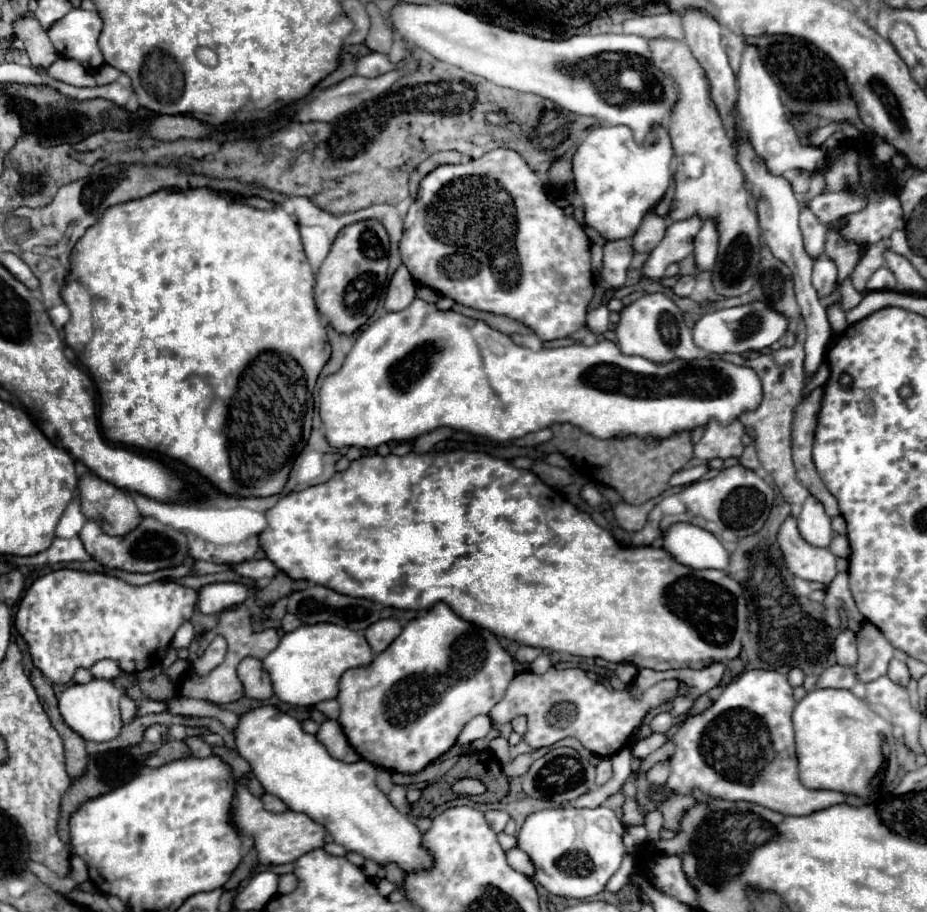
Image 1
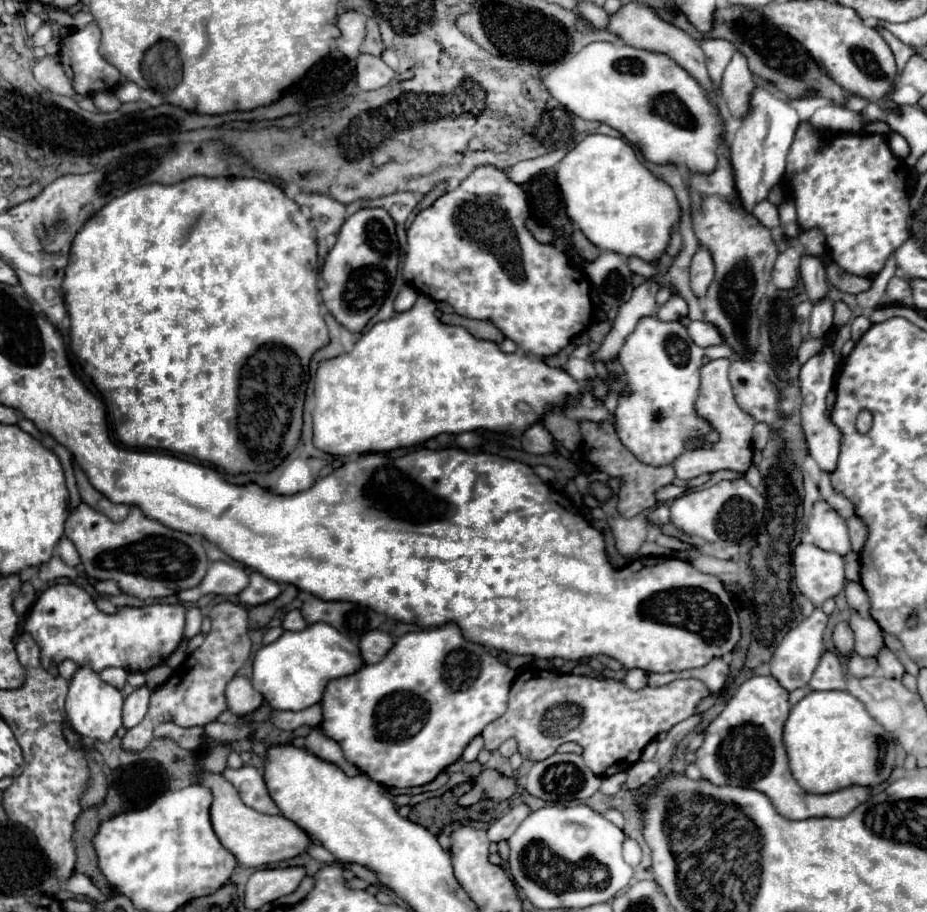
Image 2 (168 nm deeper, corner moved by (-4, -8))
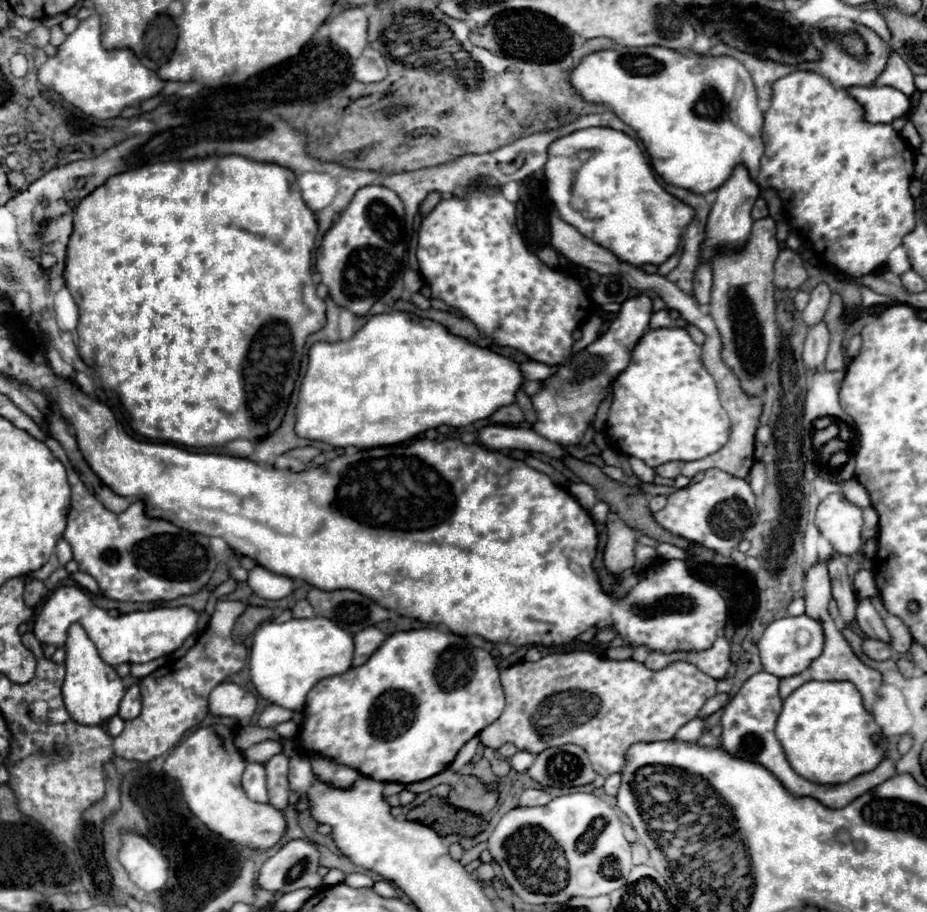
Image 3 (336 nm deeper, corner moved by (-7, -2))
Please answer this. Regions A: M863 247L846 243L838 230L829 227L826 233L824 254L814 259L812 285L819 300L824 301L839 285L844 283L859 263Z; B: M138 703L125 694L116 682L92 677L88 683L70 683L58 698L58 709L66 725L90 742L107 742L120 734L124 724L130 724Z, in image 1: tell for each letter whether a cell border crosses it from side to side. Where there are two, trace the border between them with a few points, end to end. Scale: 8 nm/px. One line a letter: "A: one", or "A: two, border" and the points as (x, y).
A: two, border (823, 254), (836, 267), (836, 281), (839, 284)
B: two, border (124, 693), (119, 700), (119, 714), (124, 723)

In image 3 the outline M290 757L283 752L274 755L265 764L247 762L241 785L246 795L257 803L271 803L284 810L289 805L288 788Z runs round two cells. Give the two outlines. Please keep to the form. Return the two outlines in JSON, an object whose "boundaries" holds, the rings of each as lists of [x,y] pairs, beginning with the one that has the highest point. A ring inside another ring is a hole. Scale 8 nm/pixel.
{"boundaries":[[[[280,752],[264,764],[269,802],[278,810],[284,810],[289,805],[289,761],[290,757]]],[[[247,762],[241,778],[242,789],[257,803],[269,803],[267,777],[264,764]]]]}

